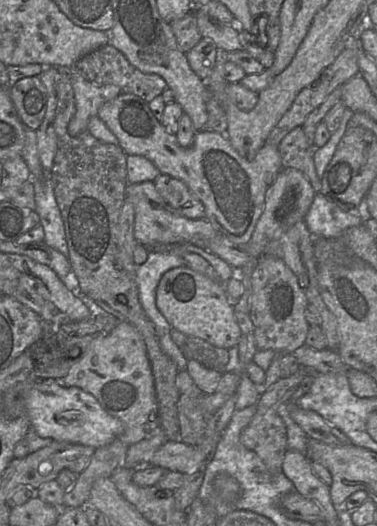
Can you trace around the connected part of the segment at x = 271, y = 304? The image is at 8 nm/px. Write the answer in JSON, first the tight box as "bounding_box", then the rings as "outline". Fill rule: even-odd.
{"bounding_box":[250,257,311,354],"outline":[[[261,257],[252,274],[252,287],[250,317],[257,349],[271,349],[276,353],[286,354],[305,345],[311,326],[305,317],[309,302],[296,275],[286,263],[276,257]]]}

